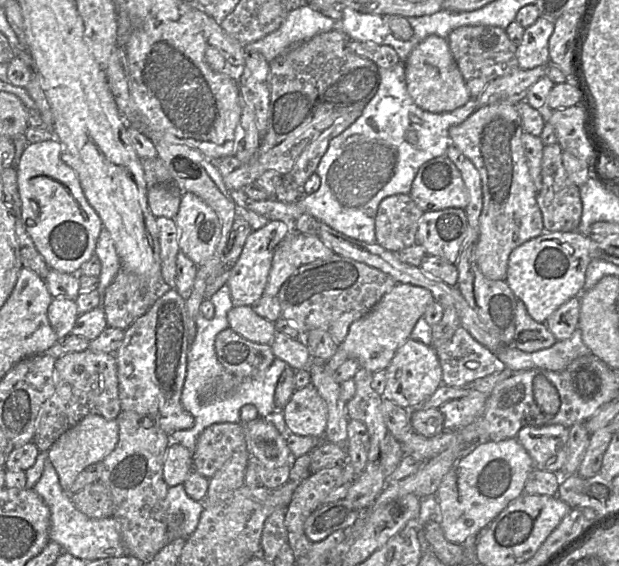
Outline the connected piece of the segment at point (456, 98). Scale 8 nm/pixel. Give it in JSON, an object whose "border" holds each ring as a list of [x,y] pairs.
{"border":[[[430,35],[416,45],[404,62],[407,90],[413,102],[430,113],[451,112],[470,99],[470,93],[447,39]]]}

